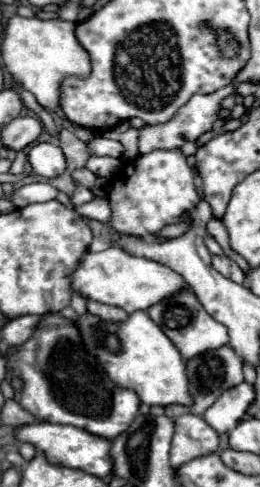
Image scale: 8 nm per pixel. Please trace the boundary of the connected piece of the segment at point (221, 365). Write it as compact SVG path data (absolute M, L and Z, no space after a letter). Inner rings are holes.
M230 345L192 357L186 363L186 375L188 391L194 399L194 405L188 405L188 411L194 411L196 415L204 413L226 389L244 381L242 361L232 353Z

